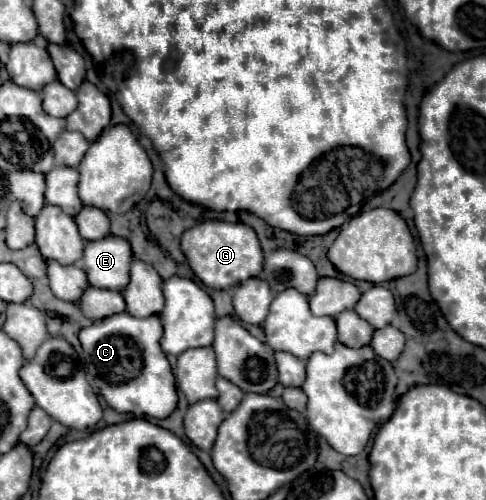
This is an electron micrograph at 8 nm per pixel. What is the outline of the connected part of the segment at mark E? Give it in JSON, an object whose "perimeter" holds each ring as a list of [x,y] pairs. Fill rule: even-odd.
{"perimeter":[[[108,235],[100,241],[88,241],[84,249],[84,273],[92,287],[122,291],[128,285],[130,263],[130,243],[122,237]]]}

